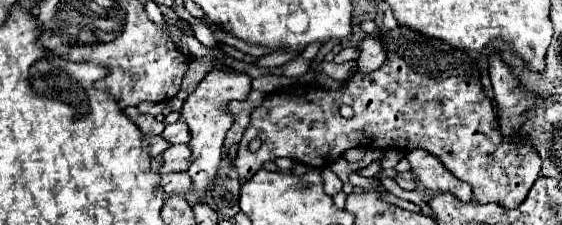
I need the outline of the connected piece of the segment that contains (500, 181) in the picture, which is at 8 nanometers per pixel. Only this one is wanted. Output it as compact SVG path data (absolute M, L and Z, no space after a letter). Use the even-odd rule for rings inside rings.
M406 26L388 30L384 36L380 36L380 42L386 52L386 62L374 72L352 72L346 80L340 82L342 88L338 90L326 90L316 82L310 82L278 88L266 96L264 102L252 112L250 126L242 136L234 160L240 178L252 178L266 160L274 158L290 158L308 168L324 170L332 166L332 160L338 160L350 148L400 148L402 152L422 148L438 156L440 162L444 162L456 178L472 186L472 200L480 204L496 202L504 208L516 208L520 202L524 202L540 174L542 160L532 144L524 144L522 140L504 140L494 102L480 82L480 68L476 60L472 60L472 56L460 48L452 48L442 40L424 36ZM342 104L354 108L354 118L340 116ZM254 138L258 138L262 146L260 150L250 152L248 144Z

